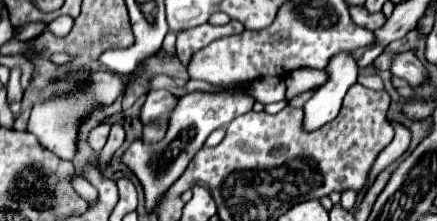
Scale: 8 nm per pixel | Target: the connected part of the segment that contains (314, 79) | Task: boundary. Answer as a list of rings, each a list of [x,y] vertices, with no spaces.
[[[295,69],[295,73],[289,73],[289,79],[285,77],[287,81],[287,101],[307,89],[313,89],[313,87],[321,87],[325,81],[327,81],[327,75],[325,71],[319,71],[319,69]]]

